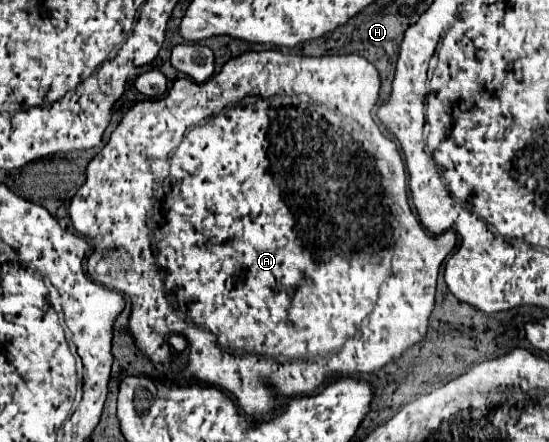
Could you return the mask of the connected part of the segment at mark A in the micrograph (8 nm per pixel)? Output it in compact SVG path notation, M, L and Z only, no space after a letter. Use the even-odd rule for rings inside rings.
M271 49L260 53L246 51L226 61L222 71L204 83L178 79L166 97L138 101L124 113L104 149L88 163L86 181L72 197L68 211L74 229L94 243L86 263L88 275L96 283L130 297L132 311L128 317L128 333L140 353L144 353L152 363L172 363L174 355L168 345L170 335L178 333L186 337L186 375L198 383L232 393L246 415L262 417L294 395L316 391L328 375L344 377L380 371L426 337L434 309L438 271L444 257L456 245L456 233L426 233L418 217L408 207L406 169L398 145L388 137L388 133L384 133L380 123L372 119L378 99L378 69L362 55L304 57ZM166 177L168 193L160 195L160 189L166 185Z

